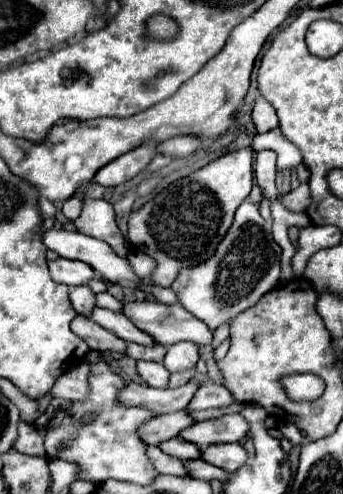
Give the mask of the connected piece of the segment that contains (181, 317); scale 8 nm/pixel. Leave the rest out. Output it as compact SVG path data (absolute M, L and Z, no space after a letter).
M130 301L124 303L124 315L160 345L174 345L178 341L208 345L212 341L212 331L178 303L164 305L158 301Z

